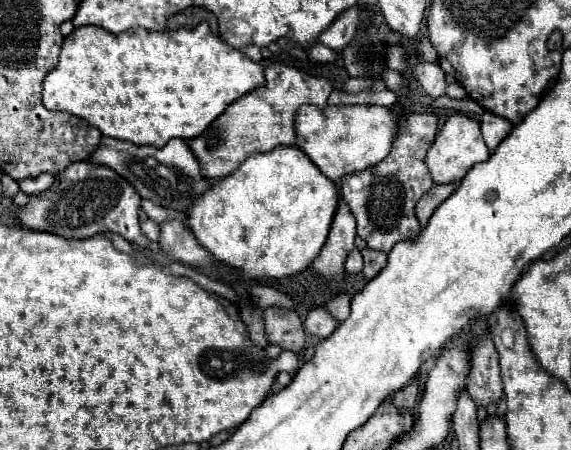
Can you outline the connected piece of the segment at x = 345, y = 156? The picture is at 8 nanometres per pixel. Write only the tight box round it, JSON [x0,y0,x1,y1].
[294,104,398,182]

